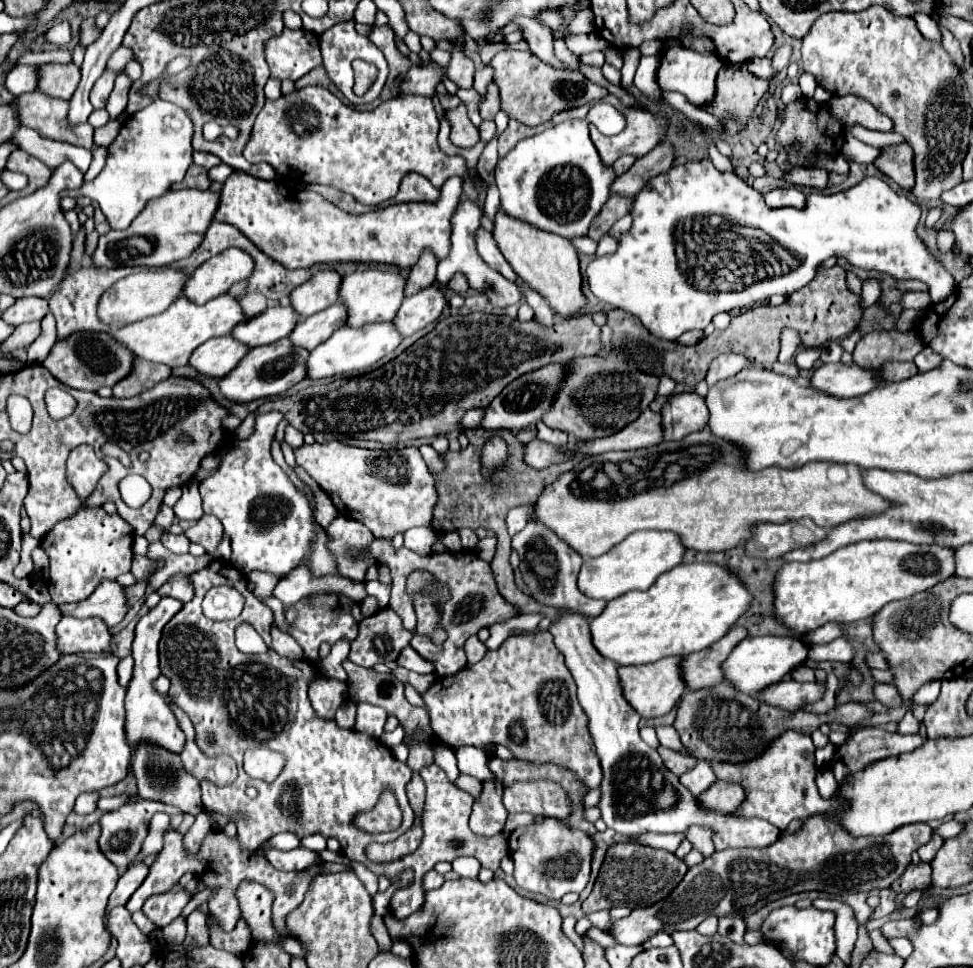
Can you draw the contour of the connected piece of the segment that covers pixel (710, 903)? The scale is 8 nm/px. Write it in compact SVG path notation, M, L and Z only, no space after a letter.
M817 813L801 825L799 831L793 835L787 835L785 839L779 837L775 845L769 845L767 849L725 849L719 853L713 853L711 857L705 857L699 865L691 867L683 881L657 905L649 907L639 907L633 909L629 917L615 921L611 933L613 937L627 947L643 945L649 937L653 937L659 931L673 933L681 929L695 929L705 917L709 915L739 915L739 917L749 917L763 905L777 901L781 897L793 895L793 893L803 893L803 891L825 891L829 895L847 895L847 893L869 893L873 889L887 889L891 887L893 881L897 881L907 865L911 863L911 855L925 843L929 843L933 829L927 823L913 823L913 825L903 825L903 829L895 829L889 835L883 837L855 837L851 835L839 817L827 813Z

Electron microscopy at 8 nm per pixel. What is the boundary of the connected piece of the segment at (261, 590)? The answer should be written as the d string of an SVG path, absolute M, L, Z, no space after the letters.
M249 573L247 575L247 583L251 583L251 589L253 589L253 595L257 599L261 597L269 597L273 587L277 585L277 577L271 577L267 573Z

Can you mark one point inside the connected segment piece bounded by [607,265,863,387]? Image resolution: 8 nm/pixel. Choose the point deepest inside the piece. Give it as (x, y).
(825, 310)

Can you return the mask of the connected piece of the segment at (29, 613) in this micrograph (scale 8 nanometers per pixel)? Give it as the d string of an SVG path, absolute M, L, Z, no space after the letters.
M25 601L15 607L15 613L21 617L35 617L35 615L39 615L39 611L41 611L41 605L33 603L33 601Z

